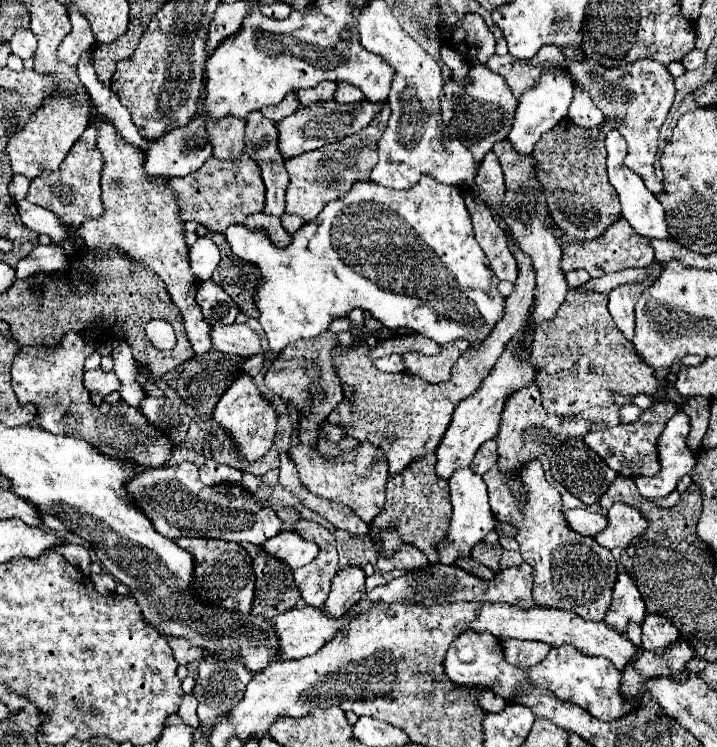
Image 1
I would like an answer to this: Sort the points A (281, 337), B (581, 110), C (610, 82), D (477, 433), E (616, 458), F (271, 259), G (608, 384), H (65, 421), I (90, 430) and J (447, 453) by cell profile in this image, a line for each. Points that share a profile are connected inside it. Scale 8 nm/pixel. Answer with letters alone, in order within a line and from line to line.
A F
B
C
D J
E
G
H I

